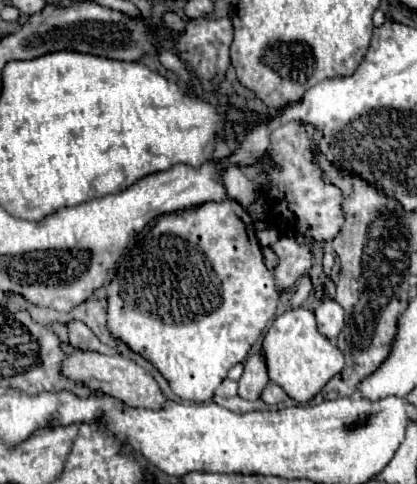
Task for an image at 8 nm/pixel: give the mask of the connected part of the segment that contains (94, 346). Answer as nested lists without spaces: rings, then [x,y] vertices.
[[[70,320],[66,322],[66,328],[68,328],[68,336],[70,336],[70,346],[72,348],[82,348],[82,350],[96,350],[96,352],[102,352],[102,354],[114,354],[116,350],[102,344],[94,332],[80,320]]]

